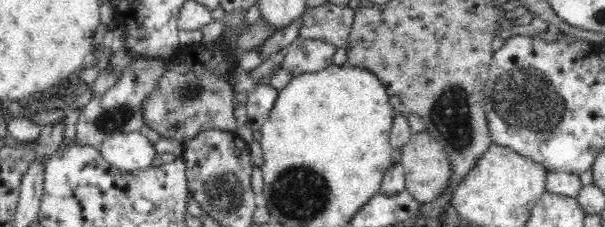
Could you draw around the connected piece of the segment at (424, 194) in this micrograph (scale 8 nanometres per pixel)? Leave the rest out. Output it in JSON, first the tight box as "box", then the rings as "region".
{"box":[400,131,452,203],"region":[[[428,131],[411,135],[401,148],[400,163],[405,172],[405,190],[421,203],[432,202],[447,189],[452,167],[445,150]]]}

